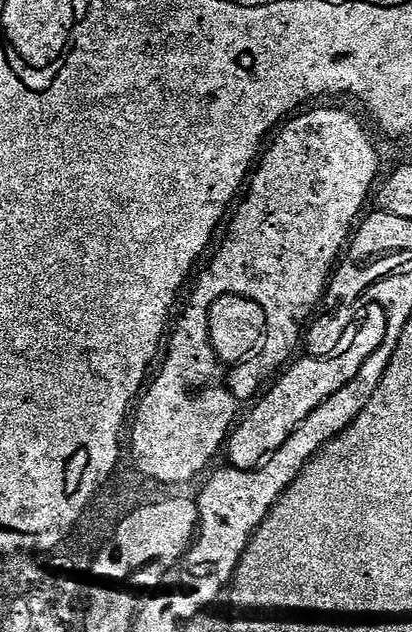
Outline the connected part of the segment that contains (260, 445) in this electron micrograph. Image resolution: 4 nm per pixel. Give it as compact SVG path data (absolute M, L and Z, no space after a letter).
M359 342L353 344L351 350L347 350L341 358L329 360L329 362L291 362L282 374L279 374L279 382L267 380L258 390L257 398L263 400L270 398L277 402L277 414L249 414L240 419L239 425L234 427L227 440L228 463L239 470L253 470L263 454L278 451L293 435L299 423L307 420L307 416L327 396L339 392L343 384L347 384L370 361L365 355L365 350L359 350Z

